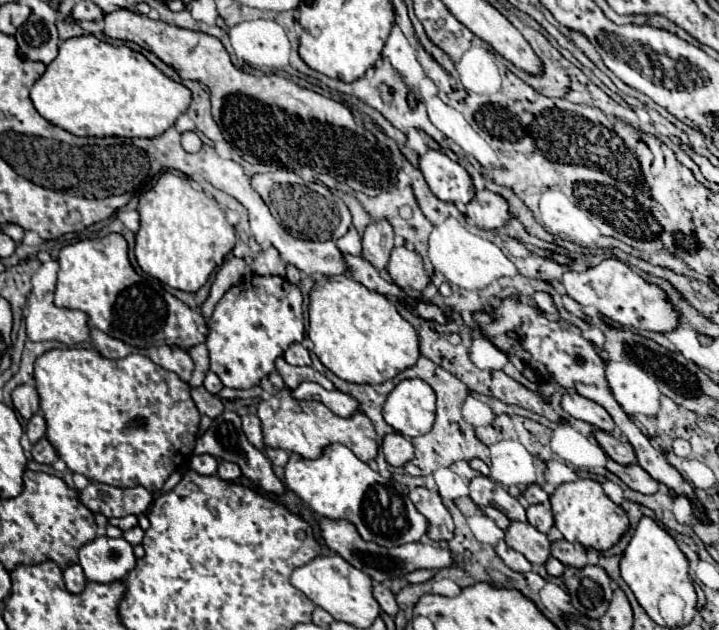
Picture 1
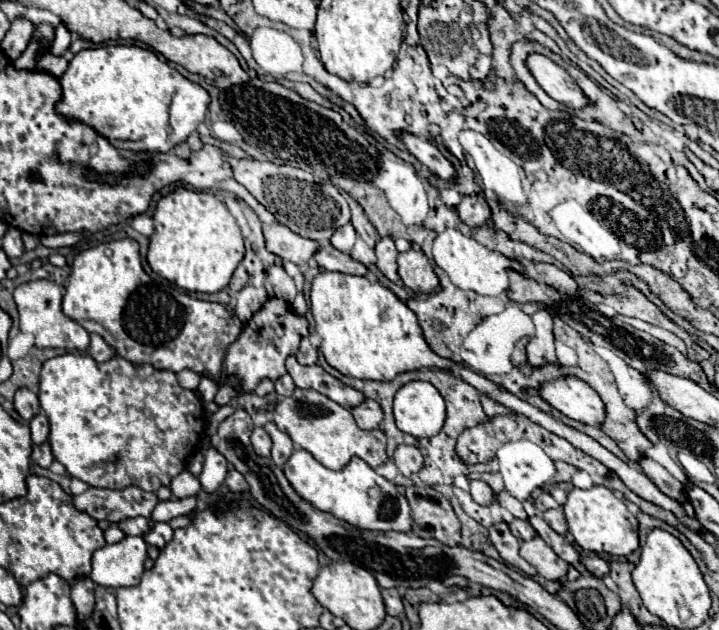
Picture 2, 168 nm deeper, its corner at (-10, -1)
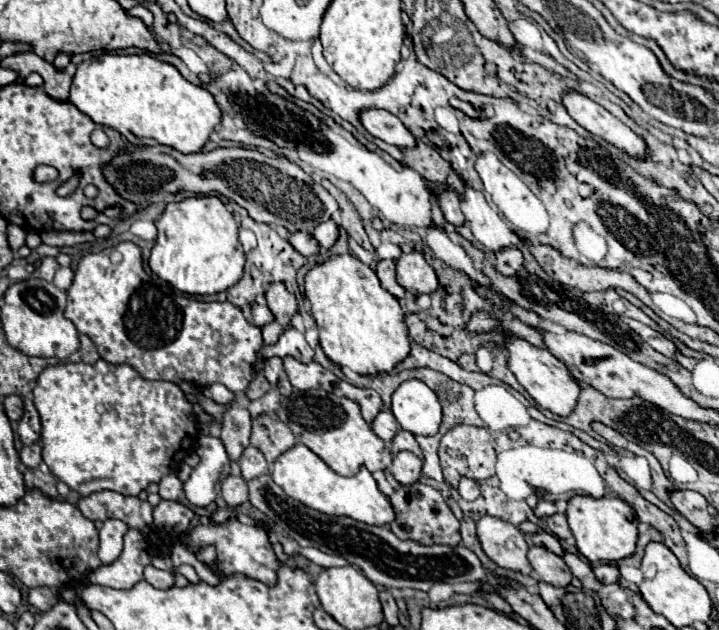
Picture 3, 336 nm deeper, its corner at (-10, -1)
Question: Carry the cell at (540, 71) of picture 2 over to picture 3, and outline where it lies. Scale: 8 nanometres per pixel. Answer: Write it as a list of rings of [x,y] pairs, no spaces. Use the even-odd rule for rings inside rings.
[[[568,92],[564,94],[564,106],[568,114],[590,134],[606,140],[608,144],[620,148],[628,156],[636,160],[646,160],[648,158],[648,146],[644,144],[642,138],[638,138],[626,124],[622,124],[618,118],[614,118],[606,108],[600,104],[592,102],[590,98],[578,94],[578,92]]]

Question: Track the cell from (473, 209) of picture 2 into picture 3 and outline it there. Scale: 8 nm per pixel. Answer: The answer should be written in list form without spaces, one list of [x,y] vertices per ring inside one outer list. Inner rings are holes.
[[[438,190],[438,204],[440,204],[440,210],[444,214],[444,218],[454,224],[454,226],[462,226],[464,224],[464,214],[460,210],[460,200],[458,200],[458,192],[456,190]]]

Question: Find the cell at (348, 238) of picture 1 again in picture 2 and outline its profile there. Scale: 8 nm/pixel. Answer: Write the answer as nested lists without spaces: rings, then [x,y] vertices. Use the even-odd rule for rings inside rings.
[[[346,224],[344,228],[338,228],[334,234],[332,234],[332,246],[342,250],[342,252],[352,252],[354,248],[354,242],[356,242],[356,230],[352,224]]]

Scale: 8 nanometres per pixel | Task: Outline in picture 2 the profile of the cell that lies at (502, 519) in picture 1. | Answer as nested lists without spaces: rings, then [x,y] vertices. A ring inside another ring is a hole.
[[[514,518],[510,524],[510,532],[520,538],[520,540],[530,540],[536,536],[536,530],[526,522],[526,520],[520,520],[520,518]]]

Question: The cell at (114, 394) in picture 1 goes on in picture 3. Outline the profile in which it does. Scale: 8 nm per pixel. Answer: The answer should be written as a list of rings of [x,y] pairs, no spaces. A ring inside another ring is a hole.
[[[100,358],[94,364],[48,366],[38,376],[32,392],[42,422],[42,460],[60,482],[80,496],[90,496],[100,490],[138,496],[148,484],[160,482],[166,474],[174,474],[184,456],[194,450],[194,440],[198,438],[198,422],[184,392],[176,384],[144,380],[128,364],[112,366]]]

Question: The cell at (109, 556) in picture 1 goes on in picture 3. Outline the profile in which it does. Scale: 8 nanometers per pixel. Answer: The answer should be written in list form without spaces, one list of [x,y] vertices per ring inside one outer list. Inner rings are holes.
[[[128,530],[124,536],[124,550],[120,558],[110,566],[100,566],[92,572],[92,584],[102,584],[110,588],[132,588],[142,580],[144,566],[152,562],[148,542],[136,530]]]

